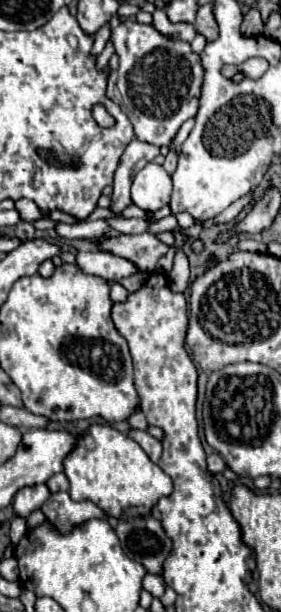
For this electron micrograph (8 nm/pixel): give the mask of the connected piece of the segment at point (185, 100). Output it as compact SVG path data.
M125 20L113 32L111 40L117 46L119 68L115 72L113 102L121 106L135 128L135 136L155 146L169 146L181 124L197 114L203 66L189 42L163 36L153 26Z

